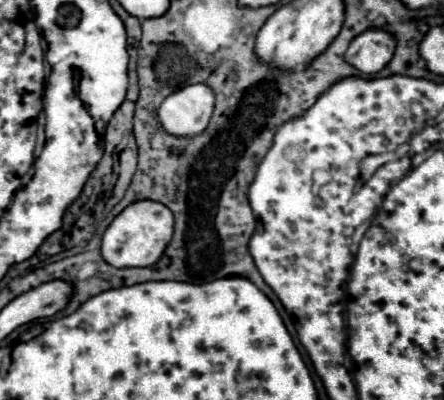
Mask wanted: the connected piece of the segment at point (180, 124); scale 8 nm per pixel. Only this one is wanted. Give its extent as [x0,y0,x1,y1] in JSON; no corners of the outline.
[157,84,215,136]

